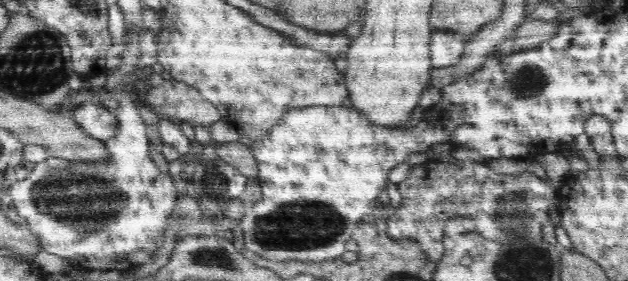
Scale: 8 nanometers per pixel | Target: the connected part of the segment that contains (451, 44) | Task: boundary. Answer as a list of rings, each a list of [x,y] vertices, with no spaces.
[[[434,31],[430,36],[431,64],[435,68],[456,65],[464,55],[466,37],[458,33]]]

